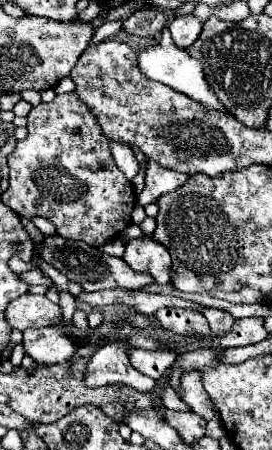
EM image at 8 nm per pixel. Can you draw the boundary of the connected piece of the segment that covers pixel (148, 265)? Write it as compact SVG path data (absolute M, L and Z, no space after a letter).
M144 235L142 239L130 239L126 243L126 253L122 257L134 271L146 271L150 273L156 283L166 285L172 277L172 259L166 247L162 243L154 241L150 235Z

